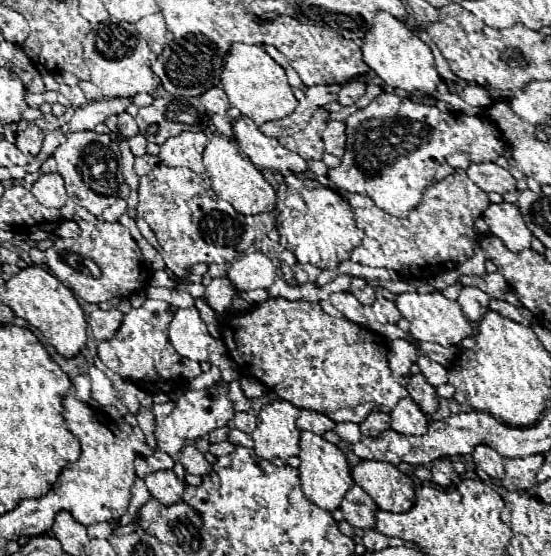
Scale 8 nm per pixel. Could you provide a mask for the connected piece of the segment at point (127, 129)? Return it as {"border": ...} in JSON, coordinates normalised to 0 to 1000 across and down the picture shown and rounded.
{"border":[[[230,201],[216,205],[216,212],[212,212],[212,230],[216,230],[216,241],[220,241],[223,248],[238,248],[238,245],[245,245],[245,241],[252,237],[245,216],[241,216]]]}

